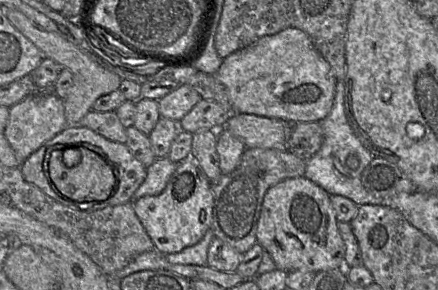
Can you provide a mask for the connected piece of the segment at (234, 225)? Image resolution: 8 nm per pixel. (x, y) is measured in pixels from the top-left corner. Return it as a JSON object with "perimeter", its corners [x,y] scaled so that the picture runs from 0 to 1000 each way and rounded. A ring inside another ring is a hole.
{"perimeter":[[[562,510],[537,586],[484,628],[489,710],[482,793],[489,814],[559,876],[587,838],[587,772],[612,652],[648,617],[694,607],[696,583],[699,555],[658,517]]]}

